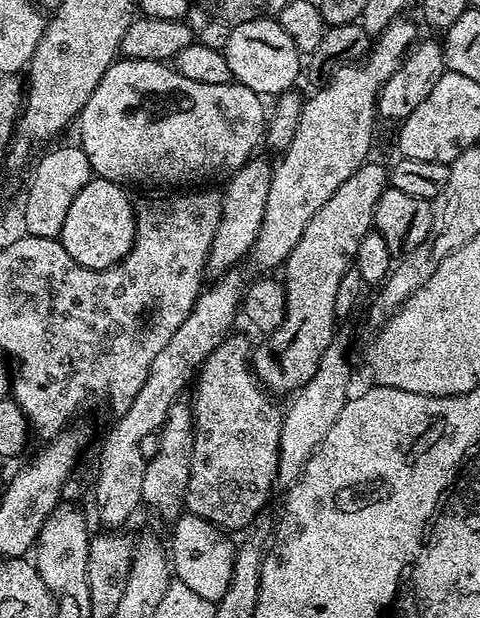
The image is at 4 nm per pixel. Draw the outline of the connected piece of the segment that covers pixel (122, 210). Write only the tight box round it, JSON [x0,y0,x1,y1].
[58,176,135,269]

